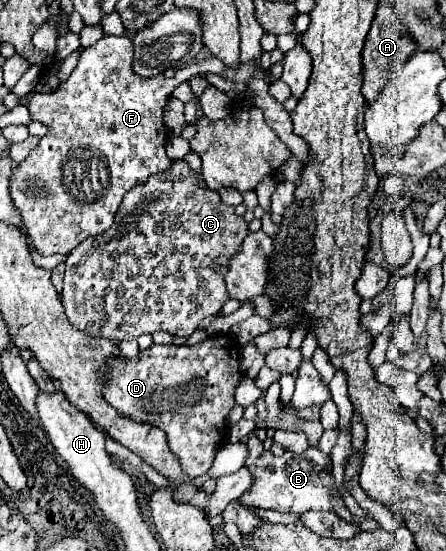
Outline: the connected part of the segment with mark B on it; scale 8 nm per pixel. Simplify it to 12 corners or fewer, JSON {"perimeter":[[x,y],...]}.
{"perimeter":[[256,437],[240,501],[280,513],[332,511],[348,493],[320,449],[276,457]]}

